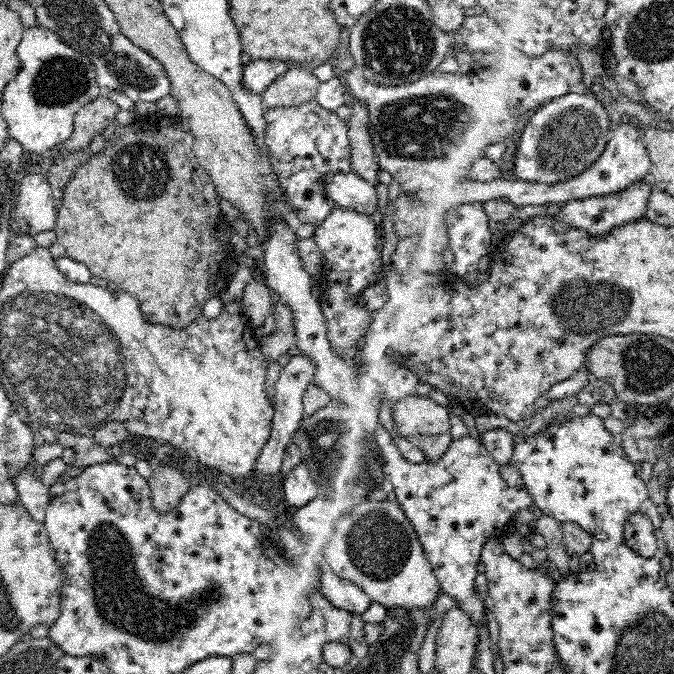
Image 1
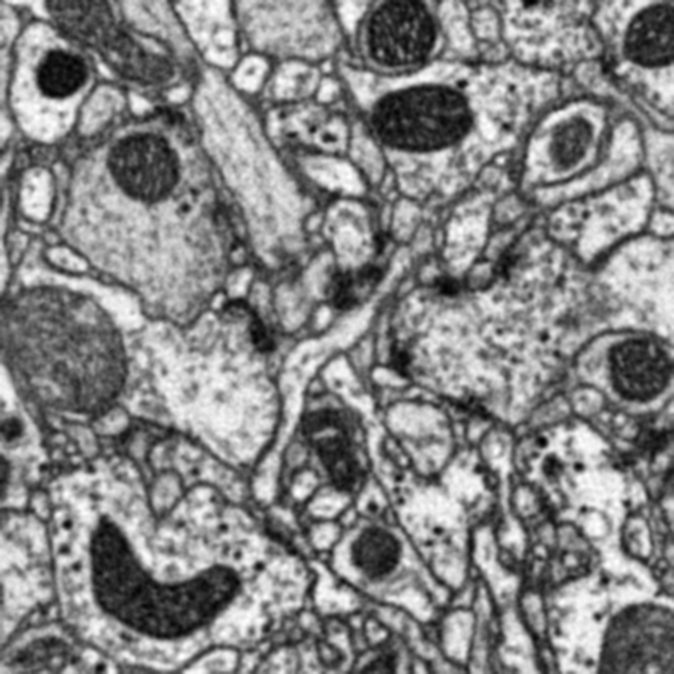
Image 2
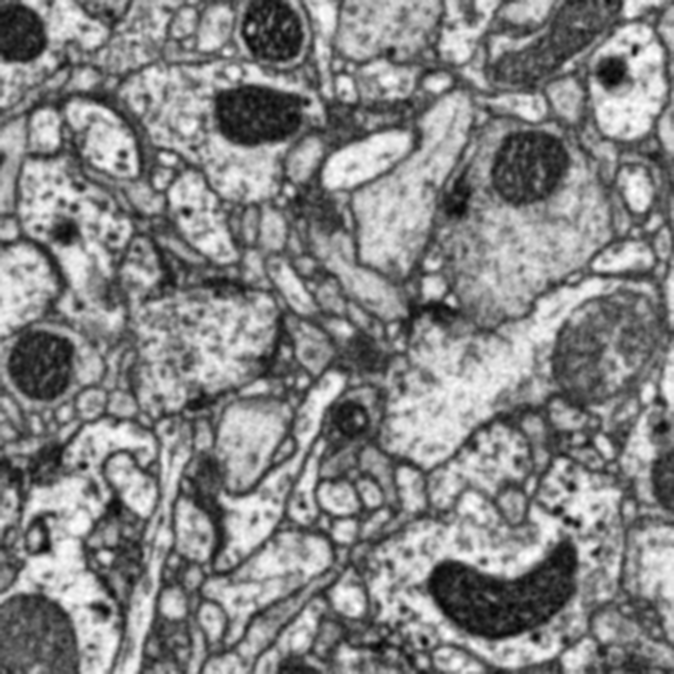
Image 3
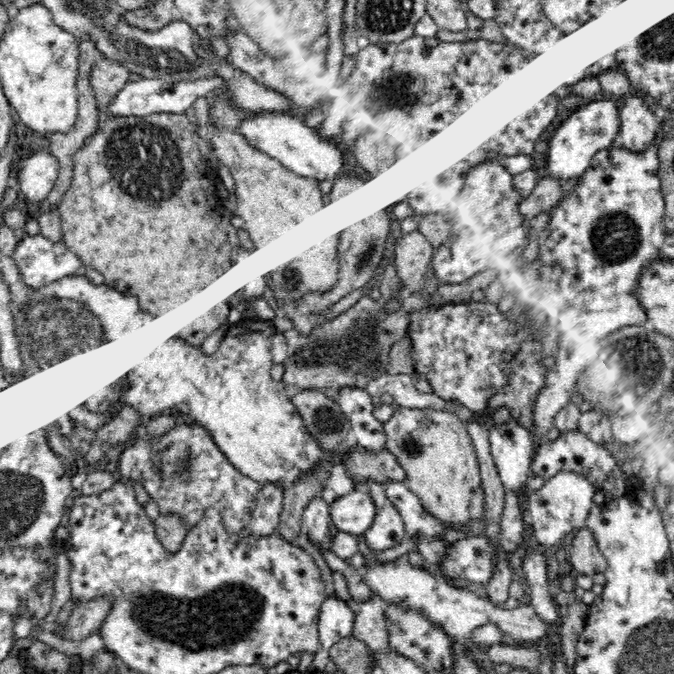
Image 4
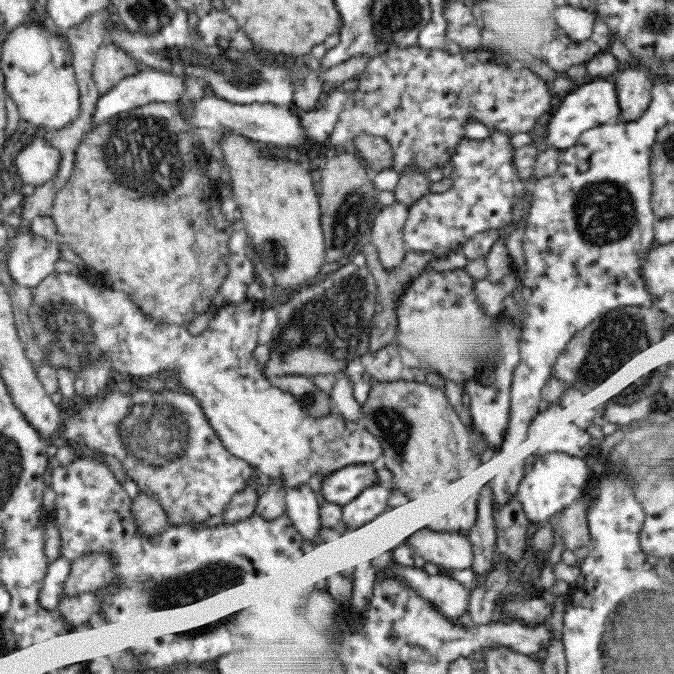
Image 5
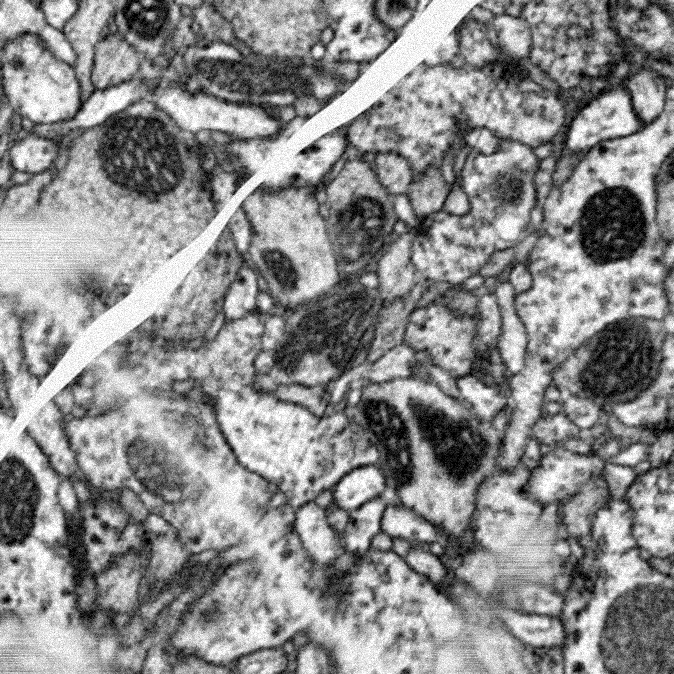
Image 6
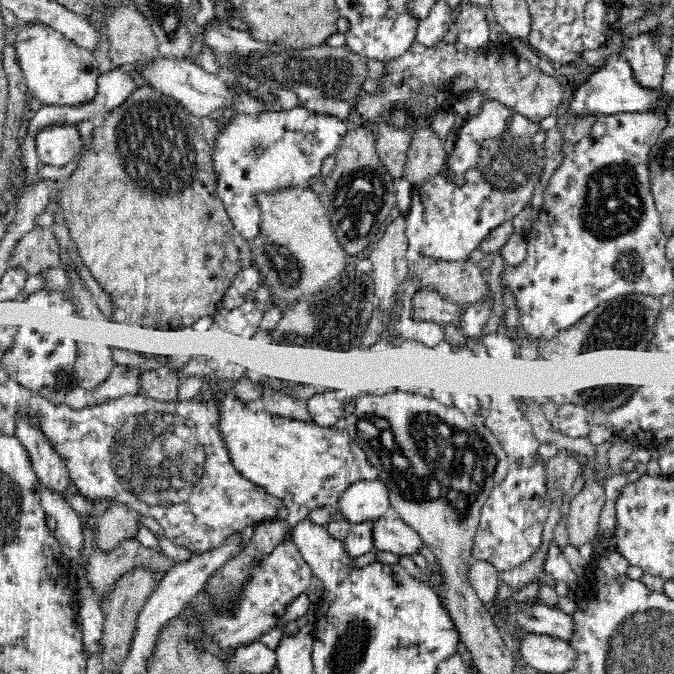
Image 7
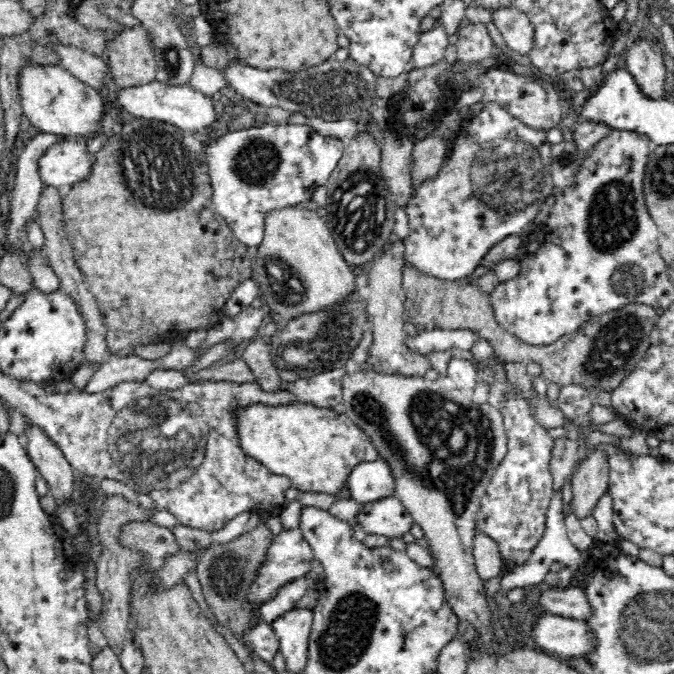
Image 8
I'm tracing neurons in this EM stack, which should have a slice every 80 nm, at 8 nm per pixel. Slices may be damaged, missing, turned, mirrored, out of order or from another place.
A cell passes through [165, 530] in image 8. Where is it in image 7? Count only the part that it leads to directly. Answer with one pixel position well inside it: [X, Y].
[103, 570]

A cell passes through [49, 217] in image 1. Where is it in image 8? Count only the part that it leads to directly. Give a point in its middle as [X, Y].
[70, 161]

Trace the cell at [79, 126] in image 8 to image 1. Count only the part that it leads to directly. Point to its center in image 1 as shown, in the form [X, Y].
[53, 82]

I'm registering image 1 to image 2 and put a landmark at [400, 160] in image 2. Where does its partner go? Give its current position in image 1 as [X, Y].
[398, 167]

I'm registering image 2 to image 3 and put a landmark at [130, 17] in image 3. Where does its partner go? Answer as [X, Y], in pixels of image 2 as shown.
[543, 17]

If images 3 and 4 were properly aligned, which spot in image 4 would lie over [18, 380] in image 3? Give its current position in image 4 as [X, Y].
[657, 387]

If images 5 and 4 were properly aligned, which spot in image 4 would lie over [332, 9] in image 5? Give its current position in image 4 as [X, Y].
[325, 3]

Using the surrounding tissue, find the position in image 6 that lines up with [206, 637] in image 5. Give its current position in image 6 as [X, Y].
[218, 645]

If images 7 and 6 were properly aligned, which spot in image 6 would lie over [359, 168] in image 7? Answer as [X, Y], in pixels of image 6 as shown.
[361, 188]

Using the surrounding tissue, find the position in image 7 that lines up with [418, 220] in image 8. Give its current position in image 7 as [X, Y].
[419, 202]

